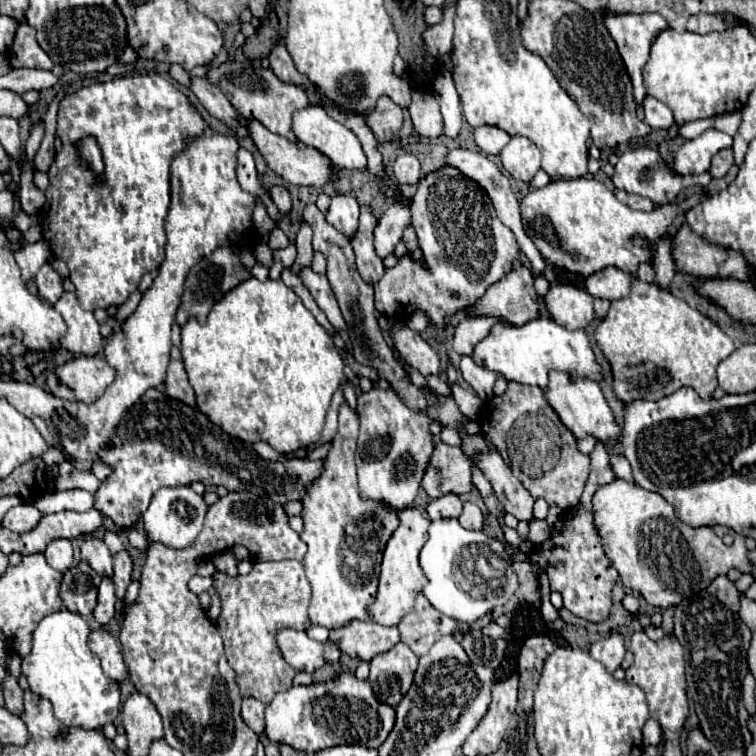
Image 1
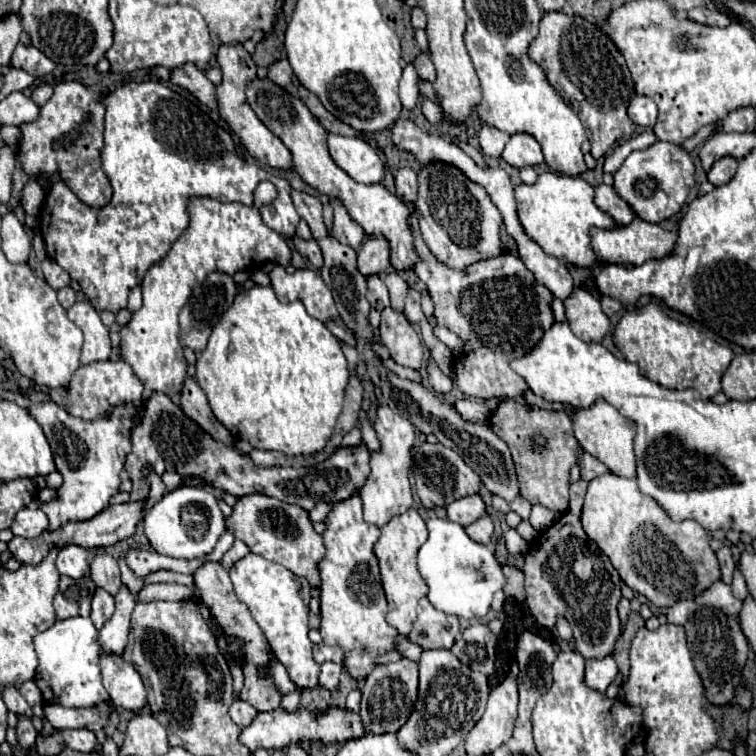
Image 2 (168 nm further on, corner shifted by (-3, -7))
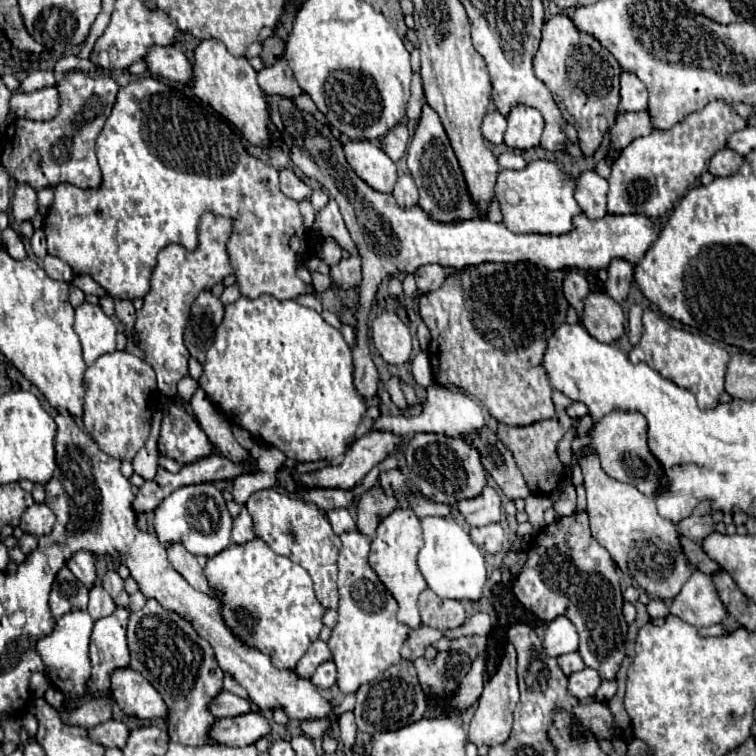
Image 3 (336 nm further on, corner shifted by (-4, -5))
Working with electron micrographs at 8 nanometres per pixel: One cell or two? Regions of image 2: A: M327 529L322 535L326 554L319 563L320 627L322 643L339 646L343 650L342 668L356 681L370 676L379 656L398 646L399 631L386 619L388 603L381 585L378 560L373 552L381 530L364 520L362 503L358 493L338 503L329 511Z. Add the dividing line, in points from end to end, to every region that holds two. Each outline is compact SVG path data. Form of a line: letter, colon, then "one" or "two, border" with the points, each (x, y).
A: one

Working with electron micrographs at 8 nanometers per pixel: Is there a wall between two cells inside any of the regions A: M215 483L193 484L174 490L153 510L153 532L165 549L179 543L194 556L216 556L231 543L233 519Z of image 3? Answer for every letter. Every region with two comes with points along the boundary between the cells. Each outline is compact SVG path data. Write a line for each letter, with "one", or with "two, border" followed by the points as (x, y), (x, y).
A: one

